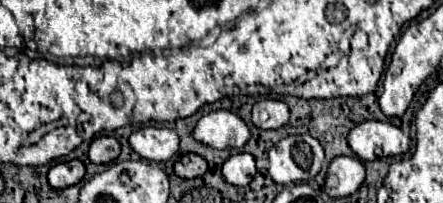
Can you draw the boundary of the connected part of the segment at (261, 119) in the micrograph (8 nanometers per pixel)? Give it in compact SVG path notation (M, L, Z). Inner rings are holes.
M262 99L252 109L252 123L260 129L280 129L288 123L290 111L284 101Z

